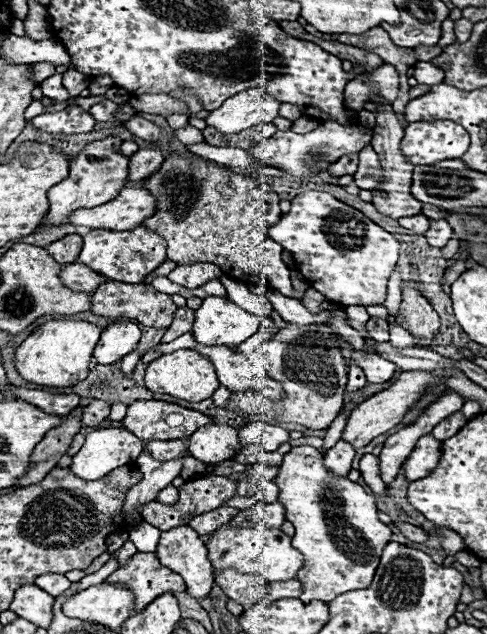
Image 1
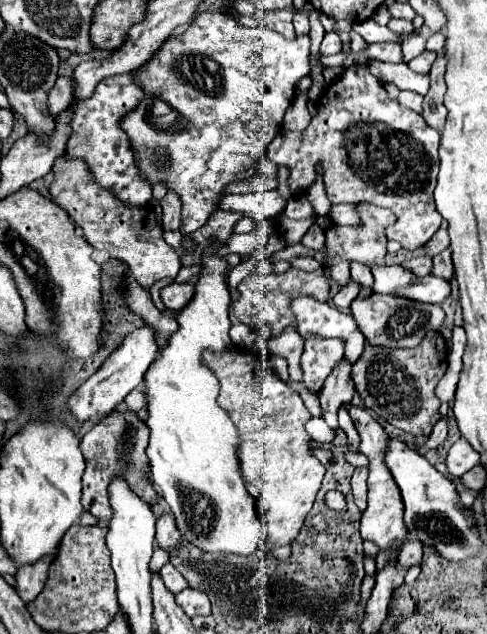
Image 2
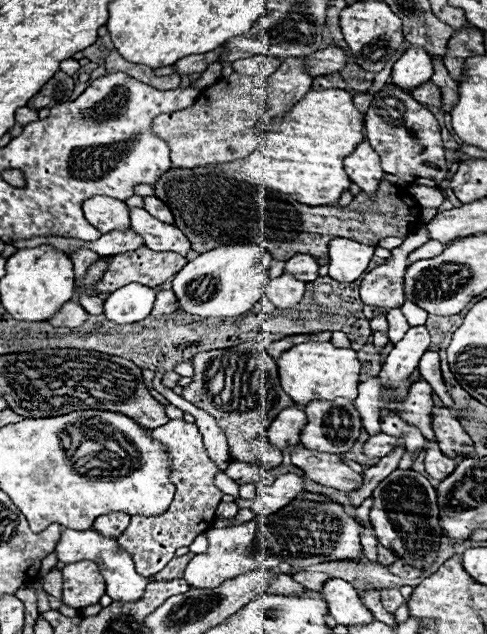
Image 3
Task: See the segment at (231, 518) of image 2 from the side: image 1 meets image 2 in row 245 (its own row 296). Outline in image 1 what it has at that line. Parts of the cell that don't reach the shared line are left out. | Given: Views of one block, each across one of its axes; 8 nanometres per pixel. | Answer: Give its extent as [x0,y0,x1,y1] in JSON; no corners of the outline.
[192,296,259,348]

